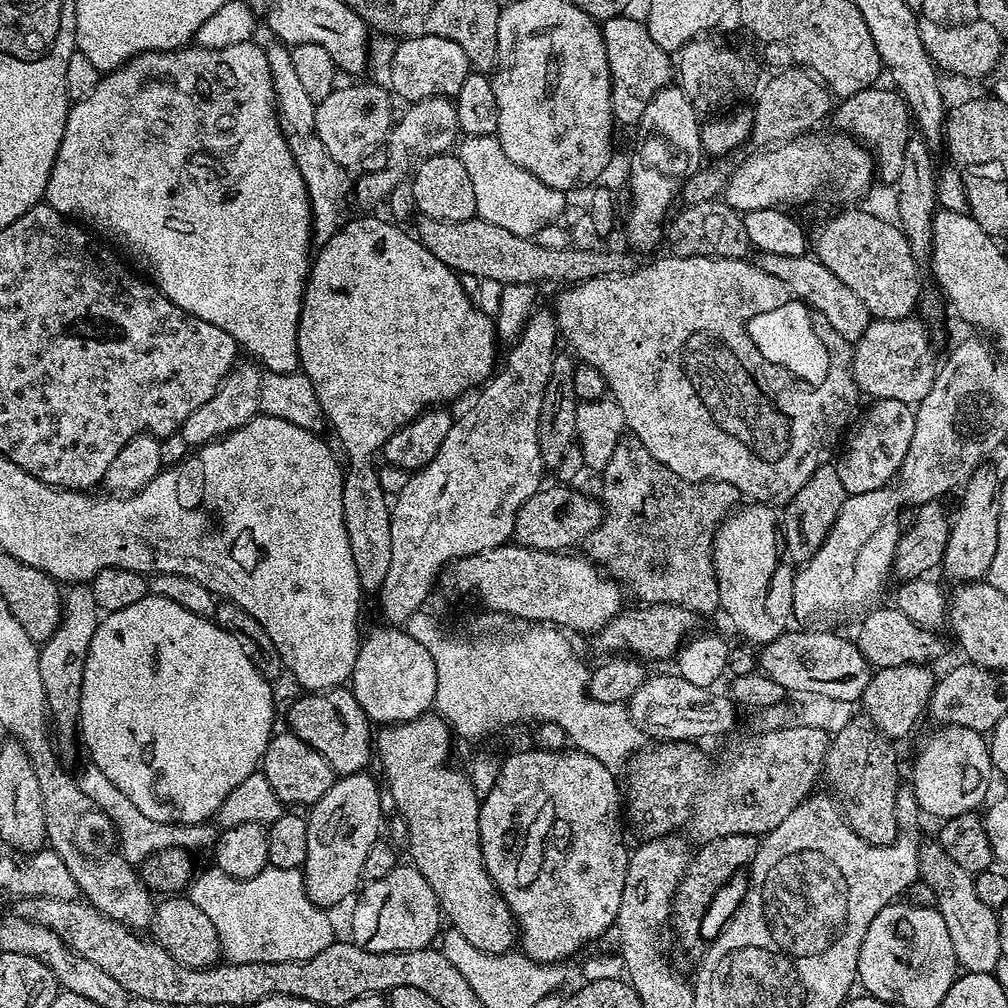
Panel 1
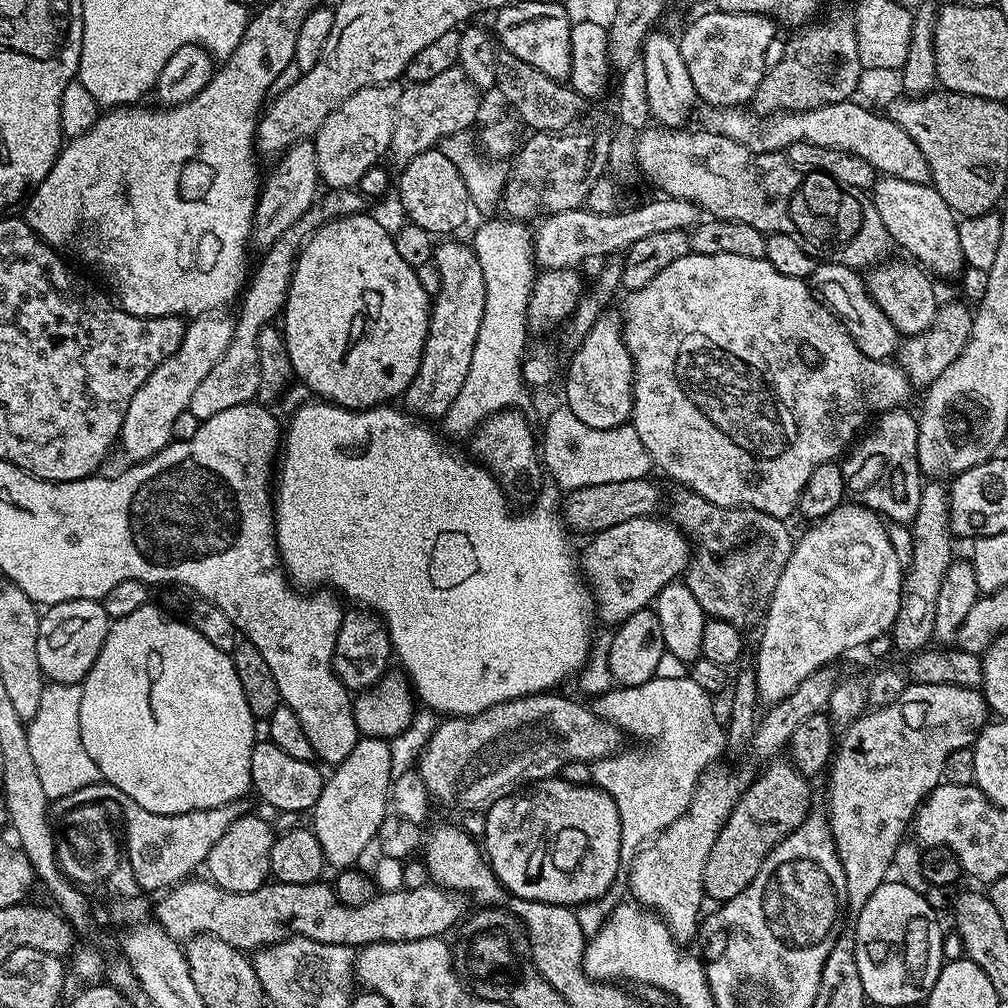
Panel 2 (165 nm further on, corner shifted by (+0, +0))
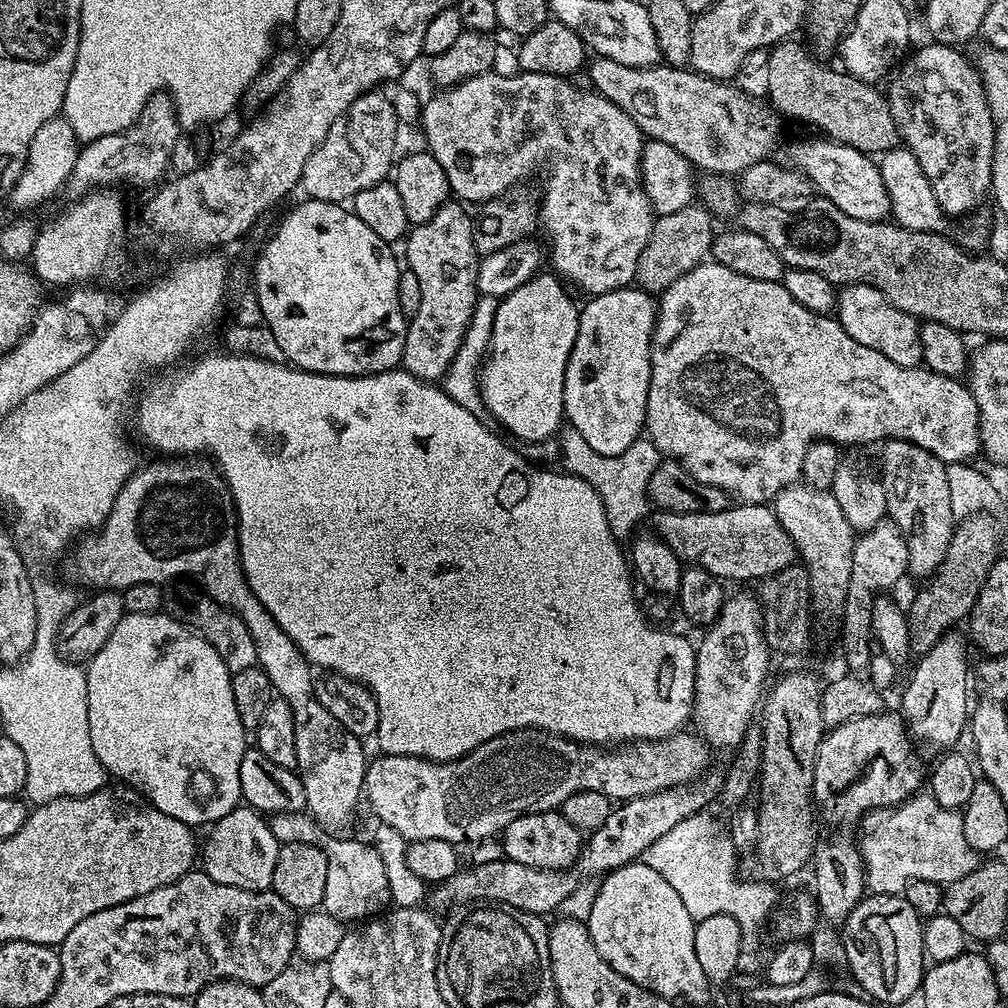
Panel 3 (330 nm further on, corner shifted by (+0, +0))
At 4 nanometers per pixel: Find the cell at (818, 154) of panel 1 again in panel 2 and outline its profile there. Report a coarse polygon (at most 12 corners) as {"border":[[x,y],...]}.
{"border":[[661,195],[604,215],[581,206],[539,221],[535,263],[579,269],[662,230],[702,209]]}

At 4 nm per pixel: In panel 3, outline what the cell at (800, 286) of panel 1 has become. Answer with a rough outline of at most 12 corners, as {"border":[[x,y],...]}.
{"border":[[843,285],[834,316],[898,366],[924,359],[917,317],[874,286]]}

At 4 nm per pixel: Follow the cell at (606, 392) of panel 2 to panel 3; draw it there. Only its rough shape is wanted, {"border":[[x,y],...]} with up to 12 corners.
{"border":[[655,297],[581,307],[563,408],[595,453],[645,429]]}

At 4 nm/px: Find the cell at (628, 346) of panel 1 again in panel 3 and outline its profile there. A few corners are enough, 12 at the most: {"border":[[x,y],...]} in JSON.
{"border":[[705,262],[659,297],[647,439],[768,504],[816,440],[981,455],[967,383]]}

